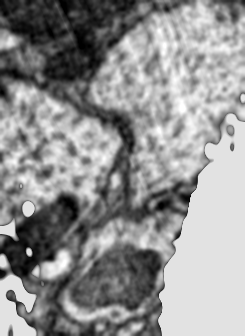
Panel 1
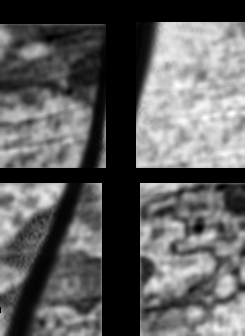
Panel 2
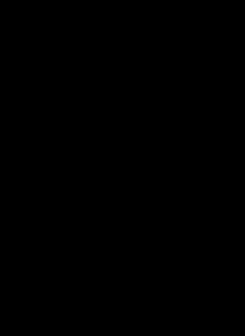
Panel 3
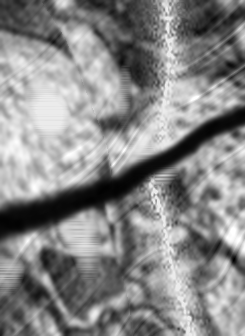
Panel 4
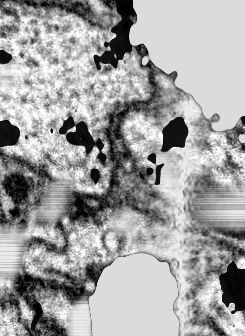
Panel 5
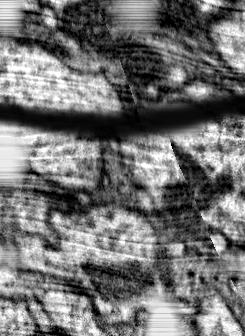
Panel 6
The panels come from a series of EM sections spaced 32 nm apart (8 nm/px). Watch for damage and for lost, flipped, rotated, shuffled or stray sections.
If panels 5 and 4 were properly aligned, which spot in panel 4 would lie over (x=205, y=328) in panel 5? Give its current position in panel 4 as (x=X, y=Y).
(x=147, y=313)

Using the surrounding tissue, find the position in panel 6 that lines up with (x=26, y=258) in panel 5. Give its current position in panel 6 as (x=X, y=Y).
(x=24, y=253)

